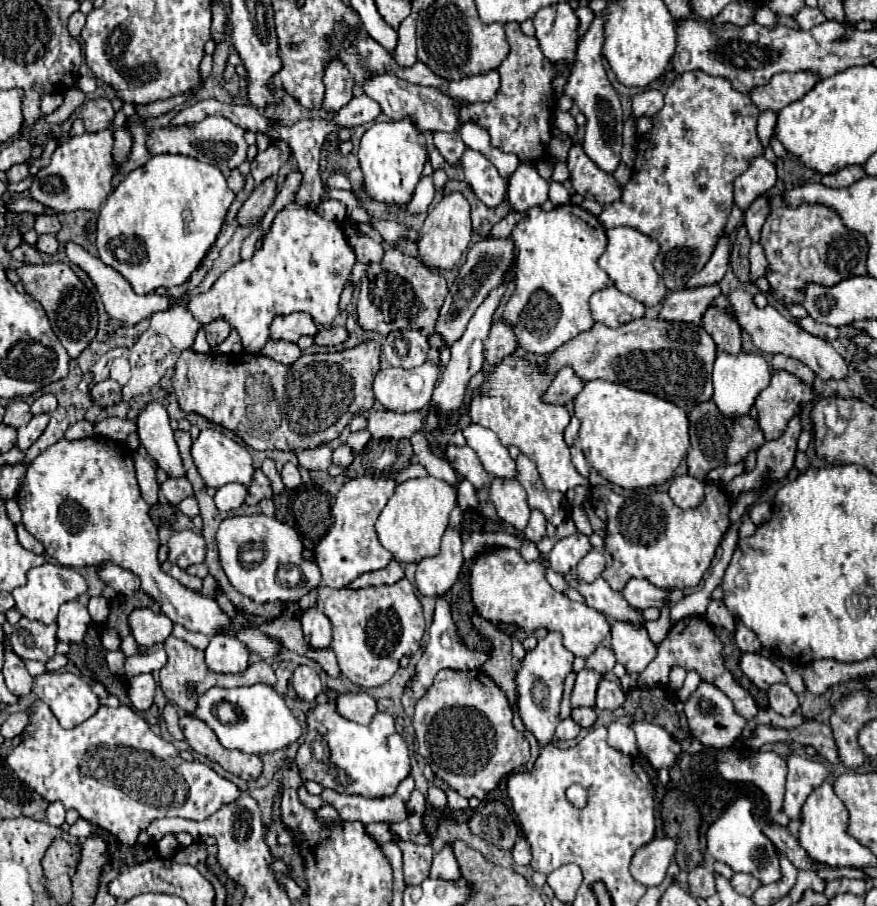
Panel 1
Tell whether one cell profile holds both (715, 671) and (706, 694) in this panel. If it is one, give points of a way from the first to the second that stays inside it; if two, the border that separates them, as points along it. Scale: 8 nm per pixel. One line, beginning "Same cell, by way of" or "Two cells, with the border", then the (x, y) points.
Two cells, with the border (701, 681), (709, 682), (722, 690), (732, 700), (738, 714), (747, 718), (751, 723)

